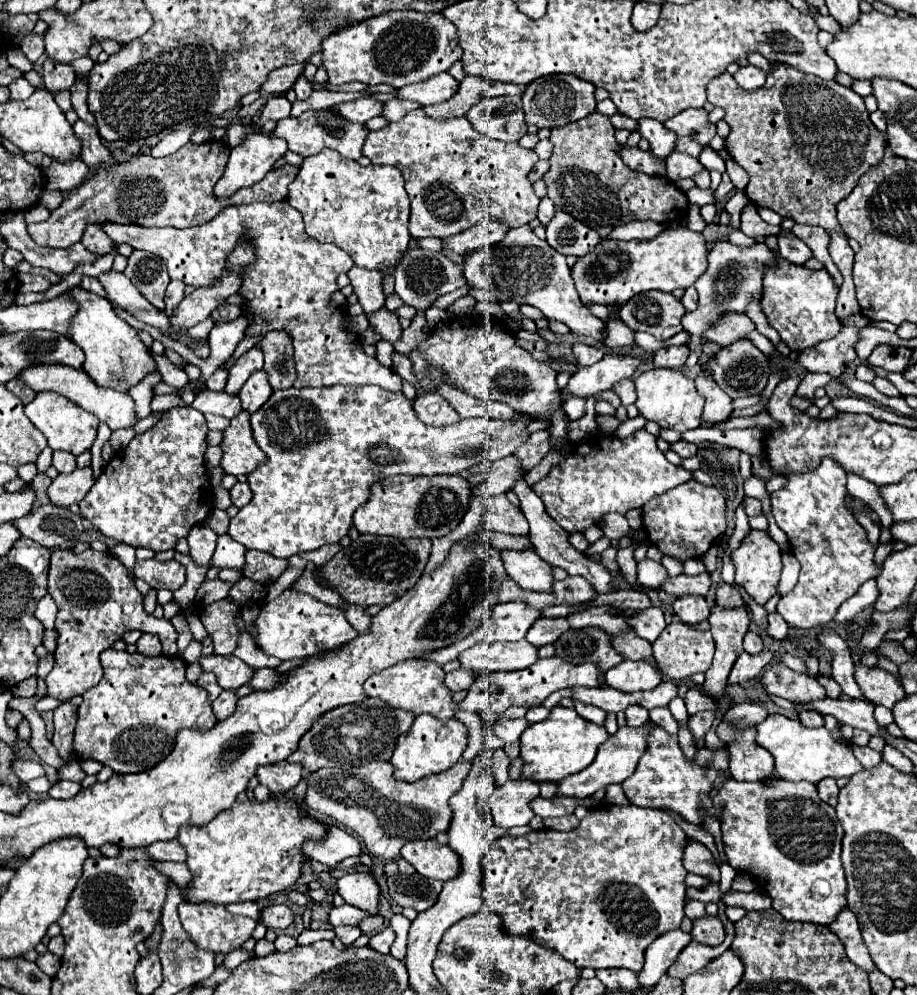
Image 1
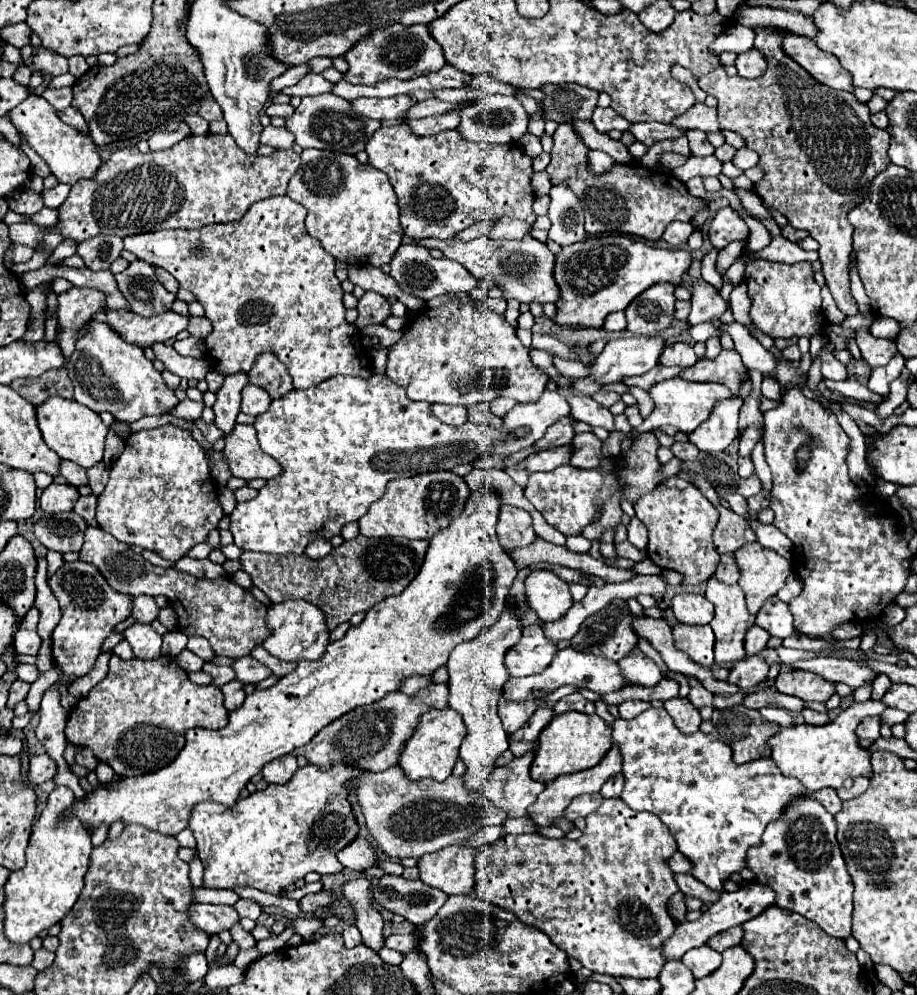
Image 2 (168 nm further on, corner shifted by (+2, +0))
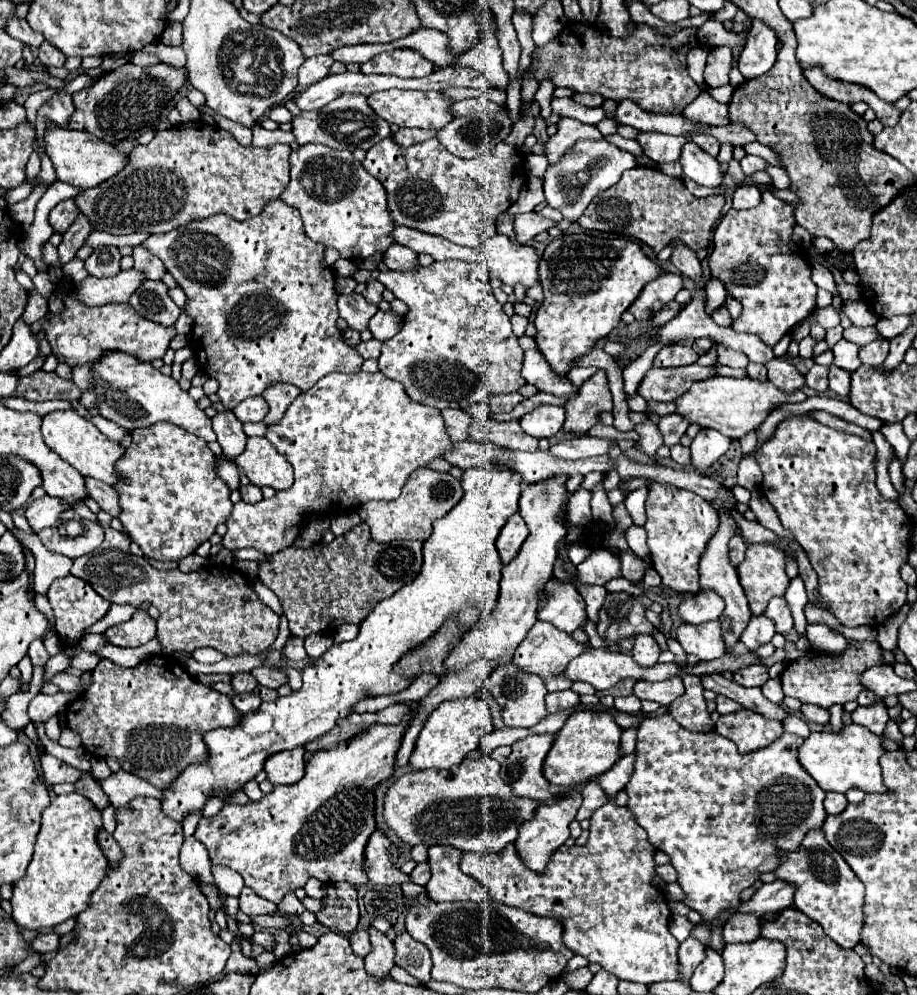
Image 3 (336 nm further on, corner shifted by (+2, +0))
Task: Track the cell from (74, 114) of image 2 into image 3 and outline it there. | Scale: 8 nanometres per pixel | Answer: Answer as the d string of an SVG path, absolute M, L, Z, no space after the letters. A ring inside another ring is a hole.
M56 94L52 96L40 110L38 110L38 124L36 124L36 134L40 140L40 148L42 148L42 136L44 136L44 126L46 122L54 122L60 126L66 126L70 116L74 114L74 104L72 104L72 96L64 96L64 94Z

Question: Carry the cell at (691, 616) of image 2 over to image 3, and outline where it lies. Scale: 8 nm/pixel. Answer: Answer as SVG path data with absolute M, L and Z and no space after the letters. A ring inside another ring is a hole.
M698 592L686 596L678 606L678 616L686 624L704 624L718 620L724 610L724 600L716 592Z

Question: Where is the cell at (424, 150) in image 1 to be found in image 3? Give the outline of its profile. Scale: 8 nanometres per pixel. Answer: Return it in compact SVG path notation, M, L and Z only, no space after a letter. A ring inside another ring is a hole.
M388 136L366 152L362 166L386 188L388 212L398 226L476 248L492 236L496 218L518 200L522 184L526 184L522 156L516 156L514 162L512 152L520 150L502 142L482 156L464 160L442 148L436 138L406 148Z

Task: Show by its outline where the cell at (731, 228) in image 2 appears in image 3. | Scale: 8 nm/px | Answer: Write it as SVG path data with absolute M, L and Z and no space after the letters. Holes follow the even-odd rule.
M764 192L756 208L730 208L714 228L714 250L708 260L710 272L714 278L720 278L728 294L744 306L732 328L736 332L756 334L766 346L780 342L786 332L816 310L818 288L810 278L810 262L796 254L790 242L794 224L792 206Z

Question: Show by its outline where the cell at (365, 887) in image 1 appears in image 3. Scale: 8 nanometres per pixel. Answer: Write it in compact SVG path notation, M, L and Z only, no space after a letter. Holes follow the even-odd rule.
M368 928L370 932L370 944L372 944L372 950L370 954L364 958L364 964L366 964L366 972L372 974L372 976L378 976L378 978L384 978L390 968L394 966L394 944L386 938L386 934L382 934L380 930L376 928Z

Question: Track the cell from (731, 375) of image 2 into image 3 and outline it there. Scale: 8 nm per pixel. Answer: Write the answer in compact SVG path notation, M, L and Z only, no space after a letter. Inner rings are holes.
M696 362L680 368L650 368L638 386L638 394L644 396L644 400L670 402L674 396L684 394L692 382L714 376L718 376L716 366L700 366Z

